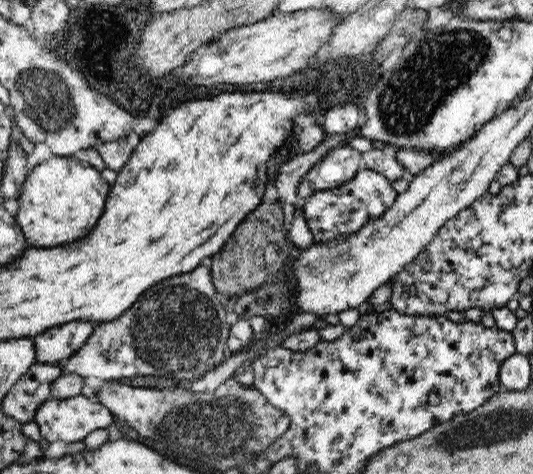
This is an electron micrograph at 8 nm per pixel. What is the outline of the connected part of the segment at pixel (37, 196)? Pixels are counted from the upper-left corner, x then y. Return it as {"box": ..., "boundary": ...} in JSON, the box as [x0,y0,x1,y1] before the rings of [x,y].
{"box":[16,156,110,248],"boundary":[[[54,156],[36,165],[25,177],[16,223],[29,246],[44,248],[72,243],[86,237],[98,223],[110,188],[94,167],[82,165],[74,156]]]}

